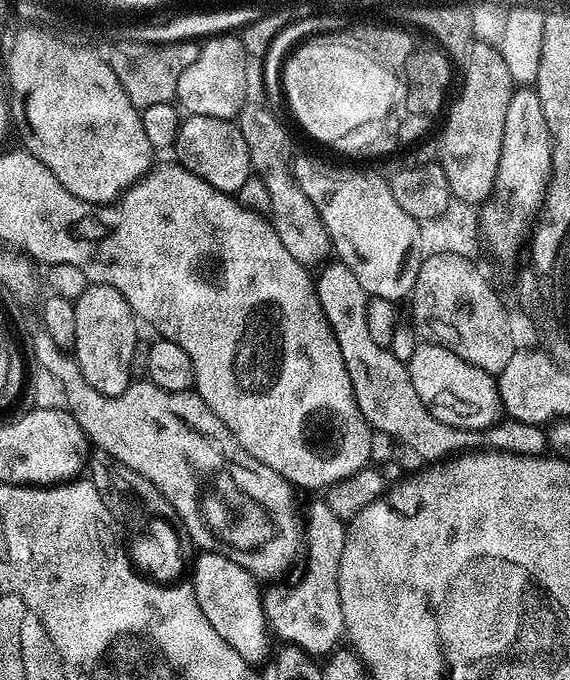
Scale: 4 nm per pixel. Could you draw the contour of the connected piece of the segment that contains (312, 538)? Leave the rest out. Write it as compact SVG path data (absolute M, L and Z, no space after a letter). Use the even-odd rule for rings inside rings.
M326 502L306 508L304 542L306 555L304 573L297 584L289 588L272 588L263 593L264 616L273 637L287 642L291 647L308 653L313 658L324 658L337 647L336 642L345 633L341 598L338 588L338 566L346 546L346 524L330 510ZM308 552L308 557L307 556Z

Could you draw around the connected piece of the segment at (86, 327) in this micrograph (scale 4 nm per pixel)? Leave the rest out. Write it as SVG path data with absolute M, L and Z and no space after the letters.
M89 283L88 289L74 303L76 305L74 355L80 373L86 378L86 382L90 382L90 386L94 386L94 390L98 390L98 394L121 396L134 380L130 370L130 358L138 342L137 317L126 302L126 298L122 298L118 290L105 284Z

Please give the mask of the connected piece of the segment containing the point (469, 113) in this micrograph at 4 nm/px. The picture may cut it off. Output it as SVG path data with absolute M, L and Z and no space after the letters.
M488 42L474 44L467 73L467 84L463 86L460 96L451 101L446 112L448 121L445 122L444 128L442 127L440 137L440 164L444 167L446 182L452 191L452 200L464 206L479 206L492 192L499 151L502 148L506 106L510 106L514 85L510 70L506 70L506 62L500 56L499 47Z

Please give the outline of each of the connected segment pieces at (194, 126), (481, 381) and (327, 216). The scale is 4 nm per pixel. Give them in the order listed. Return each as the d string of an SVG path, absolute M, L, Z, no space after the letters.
M194 115L181 119L174 155L181 167L205 180L214 190L227 194L236 194L252 172L246 142L232 120Z
M421 343L408 359L408 374L415 393L426 410L438 422L451 428L464 428L468 432L483 432L502 416L500 390L497 377L470 366L458 354L440 344Z
M300 156L291 161L292 177L296 180L296 185L302 190L318 212L326 230L328 237L332 240L332 252L339 263L345 264L358 278L358 286L369 297L377 296L386 298L393 302L400 302L400 299L407 297L412 290L413 273L408 272L408 259L412 256L412 251L416 248L416 234L418 235L418 221L410 218L406 210L401 210L391 196L388 196L387 189L377 181L363 180L357 175L350 180L334 180L332 177L323 176L314 171L316 160Z

